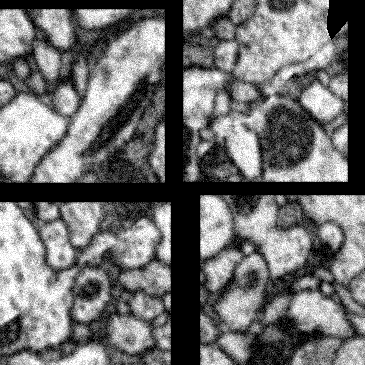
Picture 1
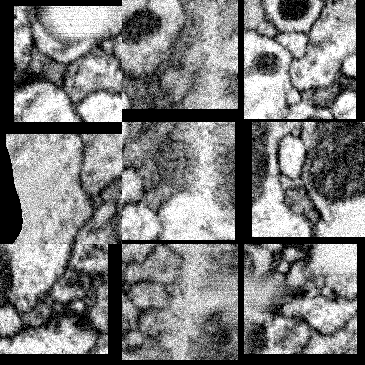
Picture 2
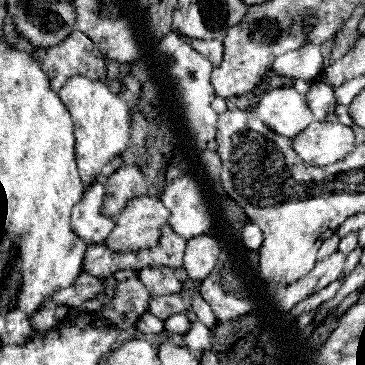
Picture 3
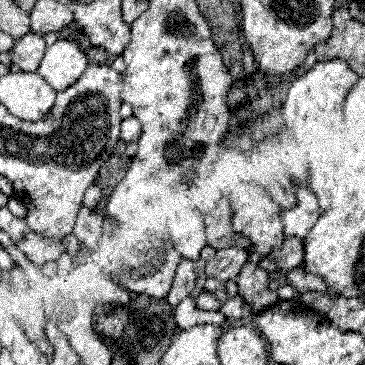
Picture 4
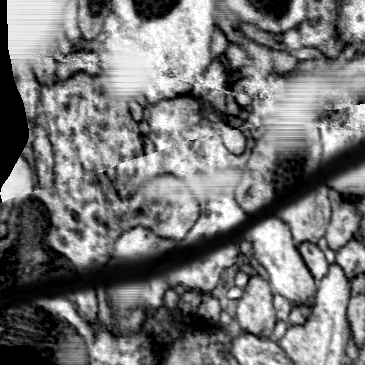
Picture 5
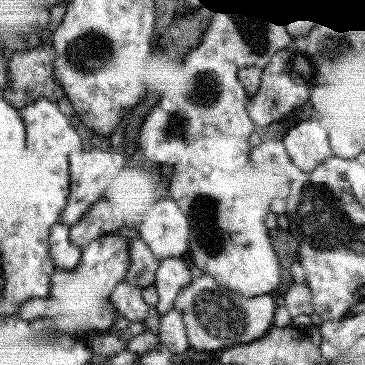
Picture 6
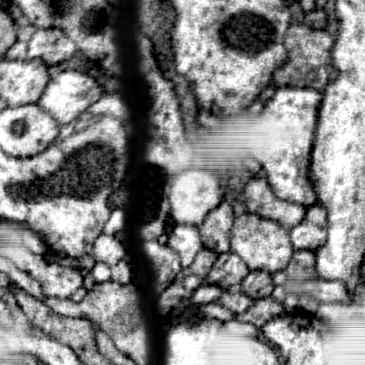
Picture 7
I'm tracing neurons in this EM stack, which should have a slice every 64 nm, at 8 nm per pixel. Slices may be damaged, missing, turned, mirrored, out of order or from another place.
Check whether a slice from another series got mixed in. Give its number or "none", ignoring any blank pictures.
5

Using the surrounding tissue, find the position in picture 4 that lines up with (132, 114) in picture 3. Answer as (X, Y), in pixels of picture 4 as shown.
(282, 90)

